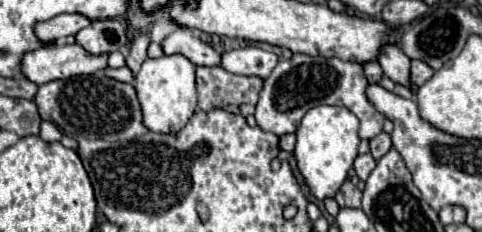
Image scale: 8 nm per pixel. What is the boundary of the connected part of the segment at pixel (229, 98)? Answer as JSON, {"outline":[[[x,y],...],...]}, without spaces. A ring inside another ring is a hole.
{"outline":[[[196,67],[196,85],[198,107],[208,111],[224,105],[256,105],[264,81],[254,75],[234,75],[222,67]]]}

